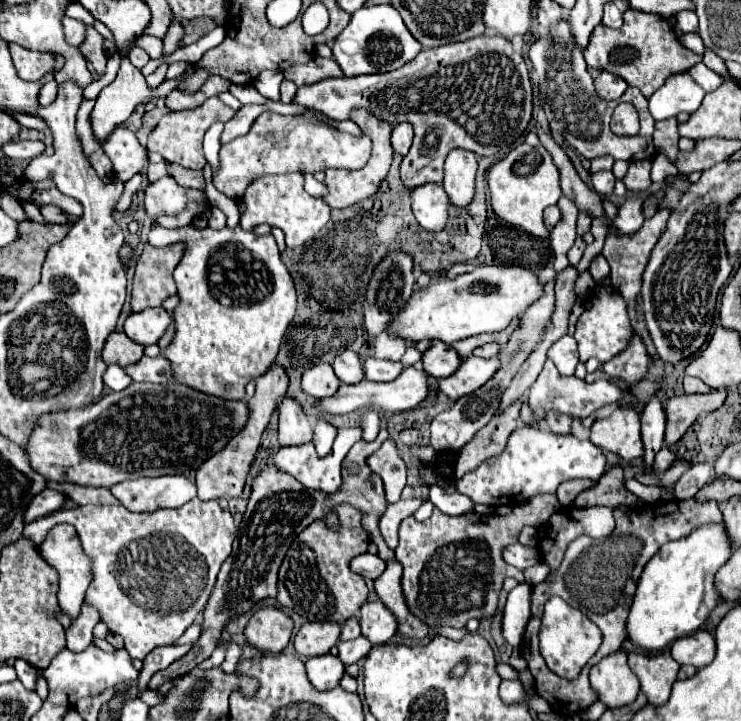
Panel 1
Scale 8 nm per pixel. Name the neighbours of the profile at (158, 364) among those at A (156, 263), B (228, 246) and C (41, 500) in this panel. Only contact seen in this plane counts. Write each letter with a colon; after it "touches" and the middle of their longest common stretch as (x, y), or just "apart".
A: apart
B: touches (171, 365)
C: apart

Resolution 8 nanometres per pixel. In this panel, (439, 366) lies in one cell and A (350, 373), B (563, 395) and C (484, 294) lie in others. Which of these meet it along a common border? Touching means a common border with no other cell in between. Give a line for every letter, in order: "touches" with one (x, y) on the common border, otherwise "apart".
A: apart
B: apart
C: touches (442, 341)

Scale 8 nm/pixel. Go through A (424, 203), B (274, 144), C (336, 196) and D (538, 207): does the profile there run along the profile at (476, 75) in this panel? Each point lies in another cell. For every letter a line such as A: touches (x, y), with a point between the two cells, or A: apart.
A: touches (425, 183)
B: touches (315, 109)
C: touches (372, 114)
D: touches (510, 149)

